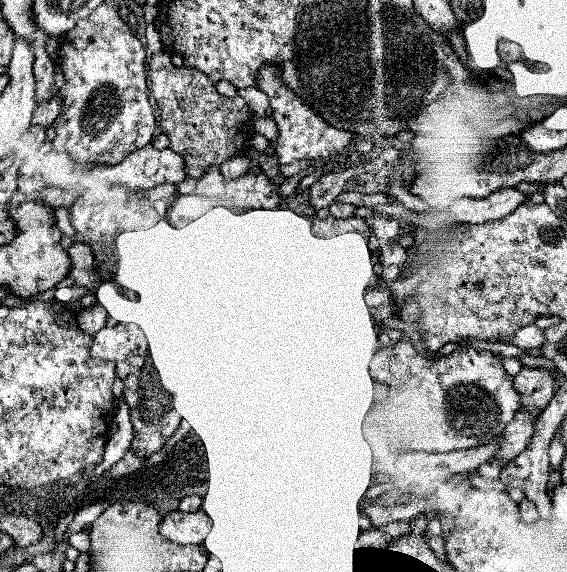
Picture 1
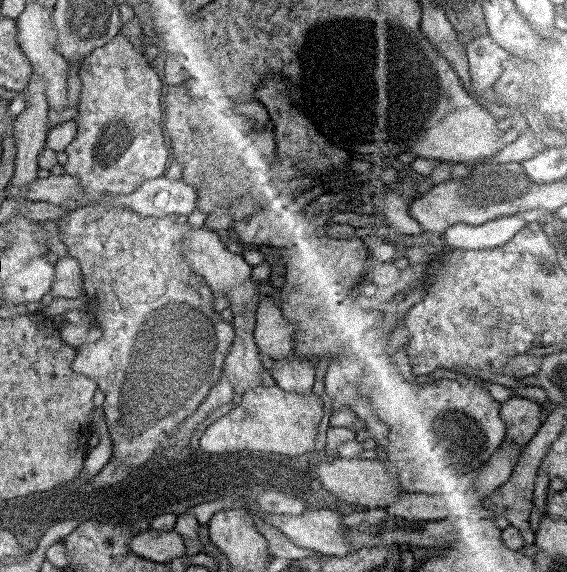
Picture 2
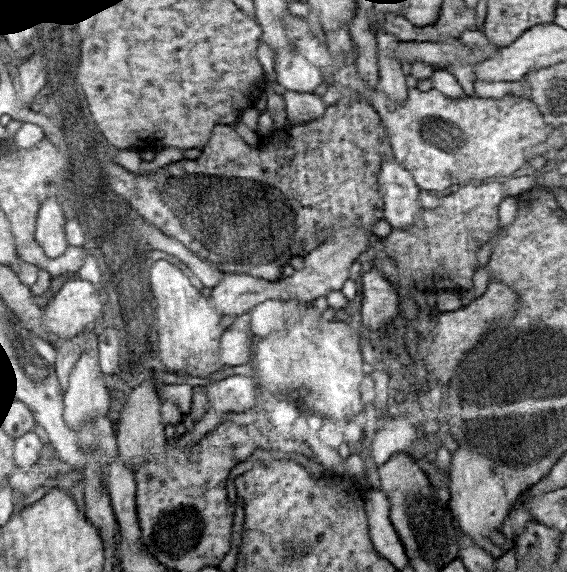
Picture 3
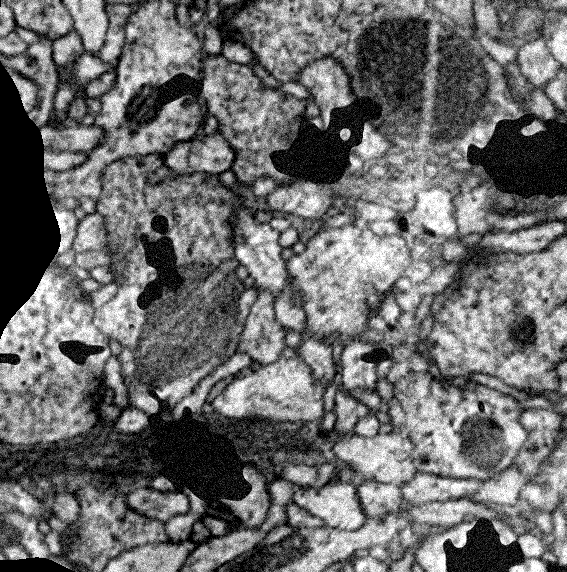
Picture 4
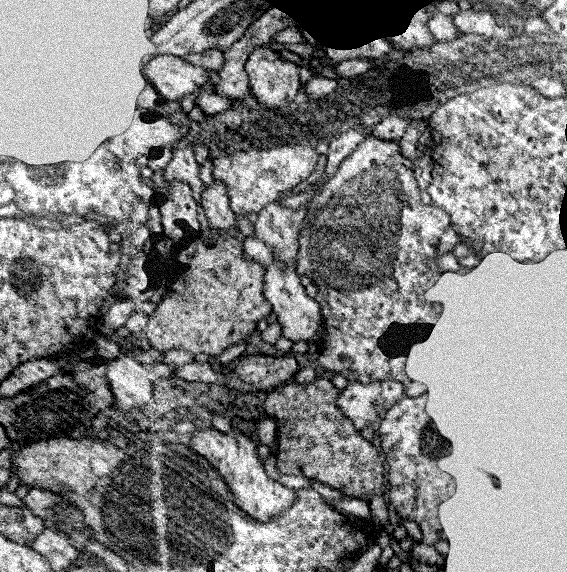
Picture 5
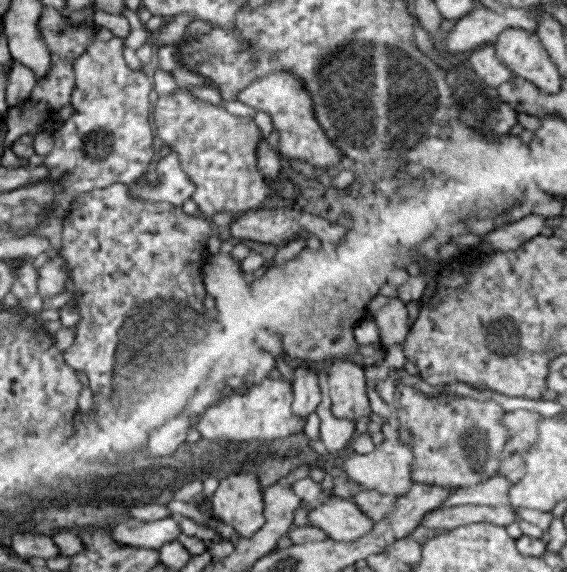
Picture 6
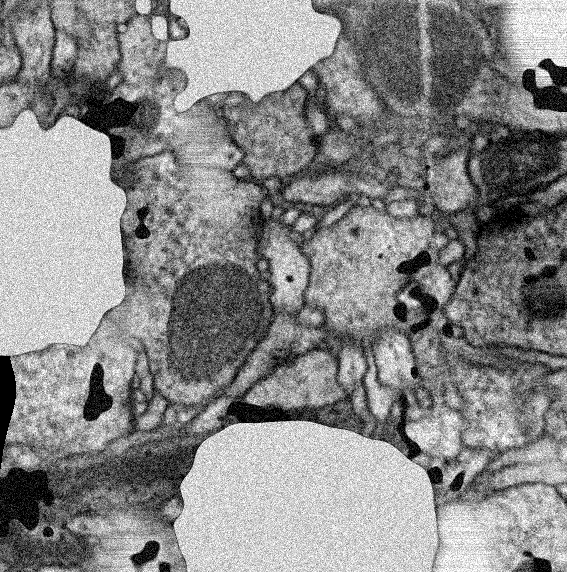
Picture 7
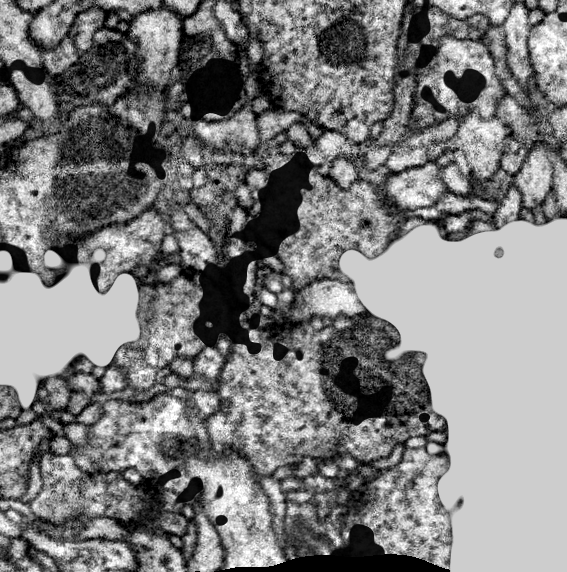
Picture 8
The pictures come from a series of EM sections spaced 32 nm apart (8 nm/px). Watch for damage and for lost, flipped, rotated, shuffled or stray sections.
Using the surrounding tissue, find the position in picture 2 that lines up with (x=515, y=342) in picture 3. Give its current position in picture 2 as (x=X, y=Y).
(x=316, y=79)

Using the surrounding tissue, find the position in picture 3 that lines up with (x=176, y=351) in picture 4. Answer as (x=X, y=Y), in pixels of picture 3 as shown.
(x=204, y=214)

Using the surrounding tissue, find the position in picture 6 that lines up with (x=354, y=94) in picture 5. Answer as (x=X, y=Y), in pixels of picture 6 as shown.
(x=158, y=484)

